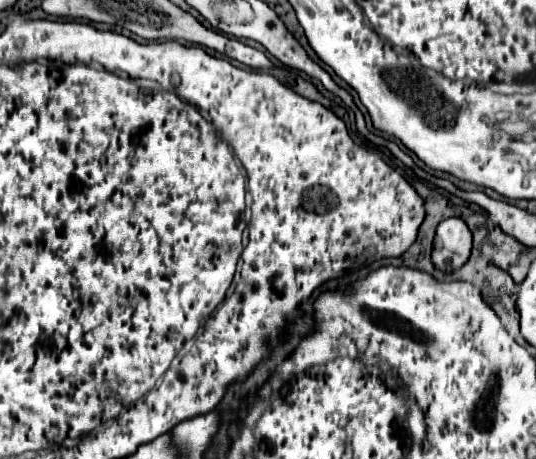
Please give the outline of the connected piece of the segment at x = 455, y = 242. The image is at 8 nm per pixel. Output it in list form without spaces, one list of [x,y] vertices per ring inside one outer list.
[[[447,218],[441,220],[433,240],[433,264],[443,270],[451,272],[463,266],[471,252],[471,232],[461,218]]]

